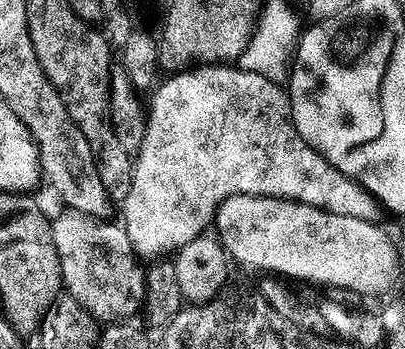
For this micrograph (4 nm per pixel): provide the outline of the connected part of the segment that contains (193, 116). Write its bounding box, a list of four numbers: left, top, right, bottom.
[121,65,381,261]

